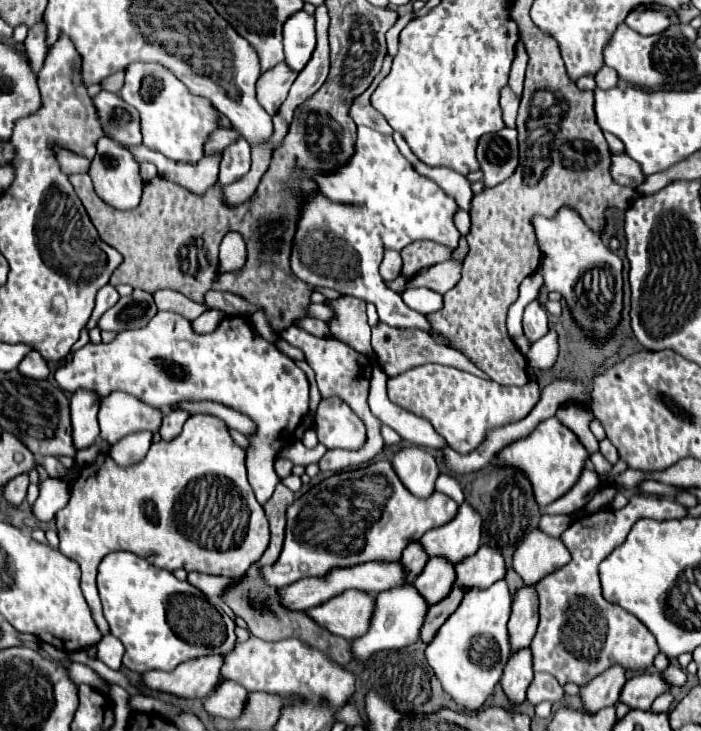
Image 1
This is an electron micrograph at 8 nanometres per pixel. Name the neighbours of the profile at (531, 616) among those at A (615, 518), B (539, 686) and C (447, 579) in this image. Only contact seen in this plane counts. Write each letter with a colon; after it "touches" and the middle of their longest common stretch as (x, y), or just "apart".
A: touches (538, 613)
B: apart
C: apart

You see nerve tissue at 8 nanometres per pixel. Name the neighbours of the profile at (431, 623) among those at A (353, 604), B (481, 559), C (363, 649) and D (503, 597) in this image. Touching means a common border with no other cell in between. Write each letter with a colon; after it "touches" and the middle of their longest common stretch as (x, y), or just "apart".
A: apart
B: touches (461, 586)
C: touches (424, 622)
D: touches (447, 617)

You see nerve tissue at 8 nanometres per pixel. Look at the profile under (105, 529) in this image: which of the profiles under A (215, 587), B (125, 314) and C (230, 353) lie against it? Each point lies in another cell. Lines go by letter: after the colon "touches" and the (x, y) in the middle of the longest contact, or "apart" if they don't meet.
A: touches (211, 573)
B: apart
C: touches (249, 481)

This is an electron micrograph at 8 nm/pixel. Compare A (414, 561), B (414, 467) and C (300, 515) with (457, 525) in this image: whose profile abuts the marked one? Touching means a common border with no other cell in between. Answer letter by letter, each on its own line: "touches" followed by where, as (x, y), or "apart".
A: touches (424, 548)
B: apart
C: touches (441, 525)

